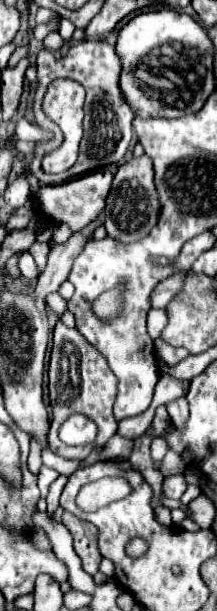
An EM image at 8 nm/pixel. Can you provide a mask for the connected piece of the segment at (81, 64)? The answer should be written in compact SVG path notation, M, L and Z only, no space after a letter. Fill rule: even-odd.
M83 40L77 42L75 46L69 48L69 52L61 58L55 58L51 52L41 50L37 56L37 76L39 76L39 86L33 98L33 110L35 110L35 120L37 124L43 128L45 126L45 114L41 110L43 104L43 96L47 92L47 86L55 80L55 78L71 78L75 82L79 82L85 90L87 90L87 98L85 98L85 120L83 120L83 140L81 140L81 148L79 148L79 160L73 168L69 168L63 174L45 174L41 170L41 160L43 154L49 152L49 146L45 144L37 144L37 154L35 160L31 162L31 174L37 176L39 184L61 184L67 182L79 174L91 172L95 168L103 168L109 164L117 164L119 160L123 160L129 142L131 142L131 120L133 120L133 108L125 102L125 96L119 88L119 76L121 76L121 60L115 52L115 48L111 44L107 44L105 40Z

